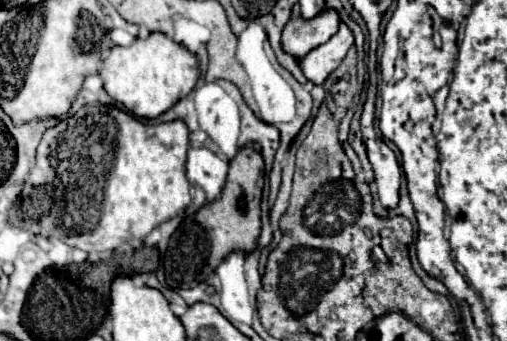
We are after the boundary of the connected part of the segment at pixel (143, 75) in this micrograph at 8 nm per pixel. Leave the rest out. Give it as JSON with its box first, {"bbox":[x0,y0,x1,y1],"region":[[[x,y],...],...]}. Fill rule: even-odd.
{"bbox":[100,33,198,119],"region":[[[152,33],[148,39],[136,39],[130,47],[112,47],[102,61],[100,77],[106,93],[116,103],[124,105],[136,117],[154,119],[194,89],[198,81],[198,59],[164,33]]]}

